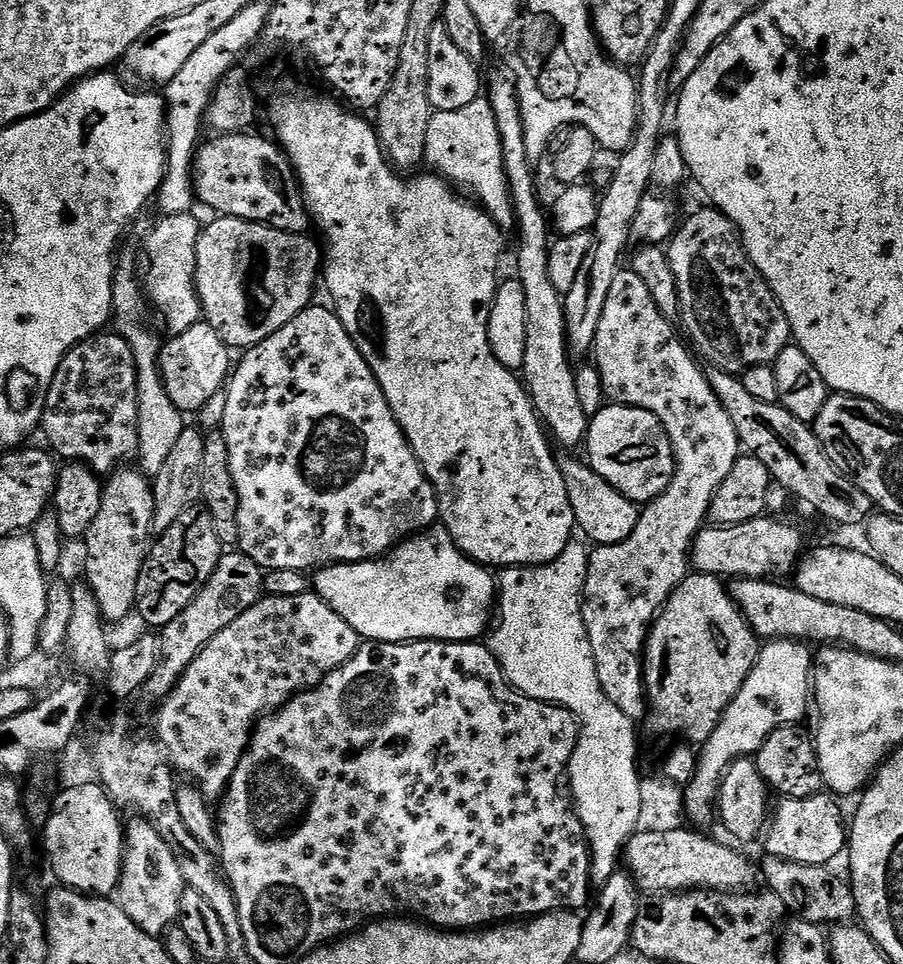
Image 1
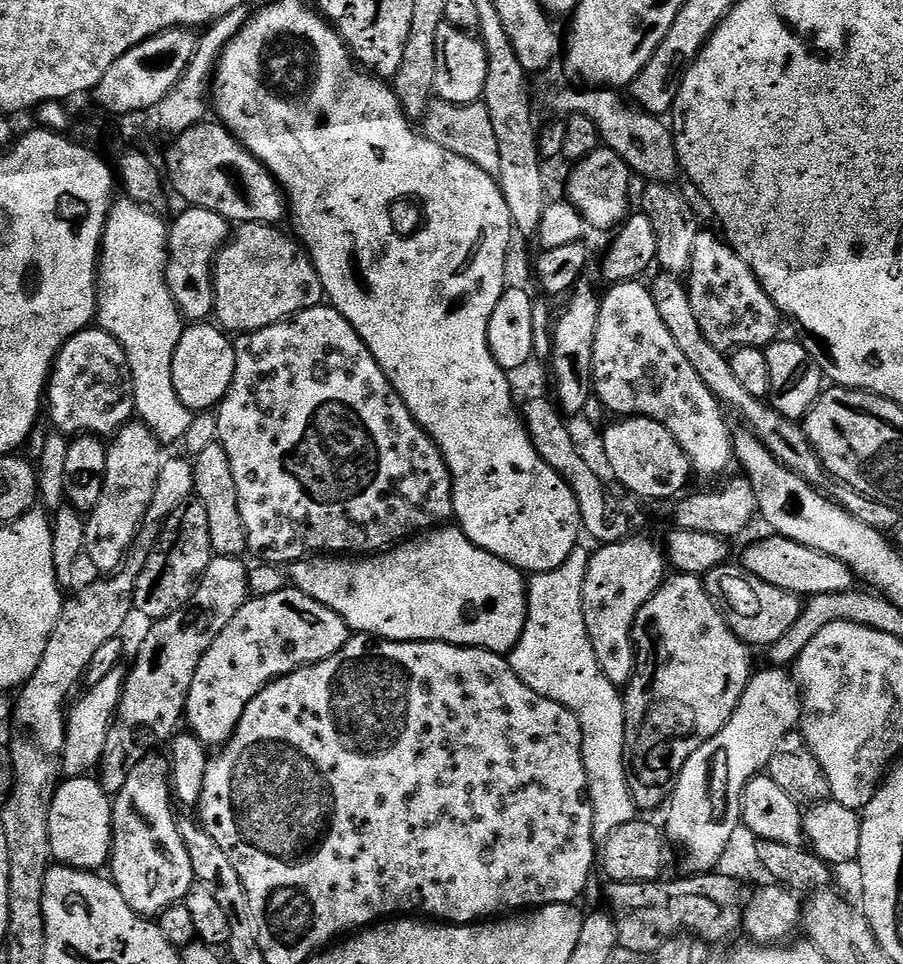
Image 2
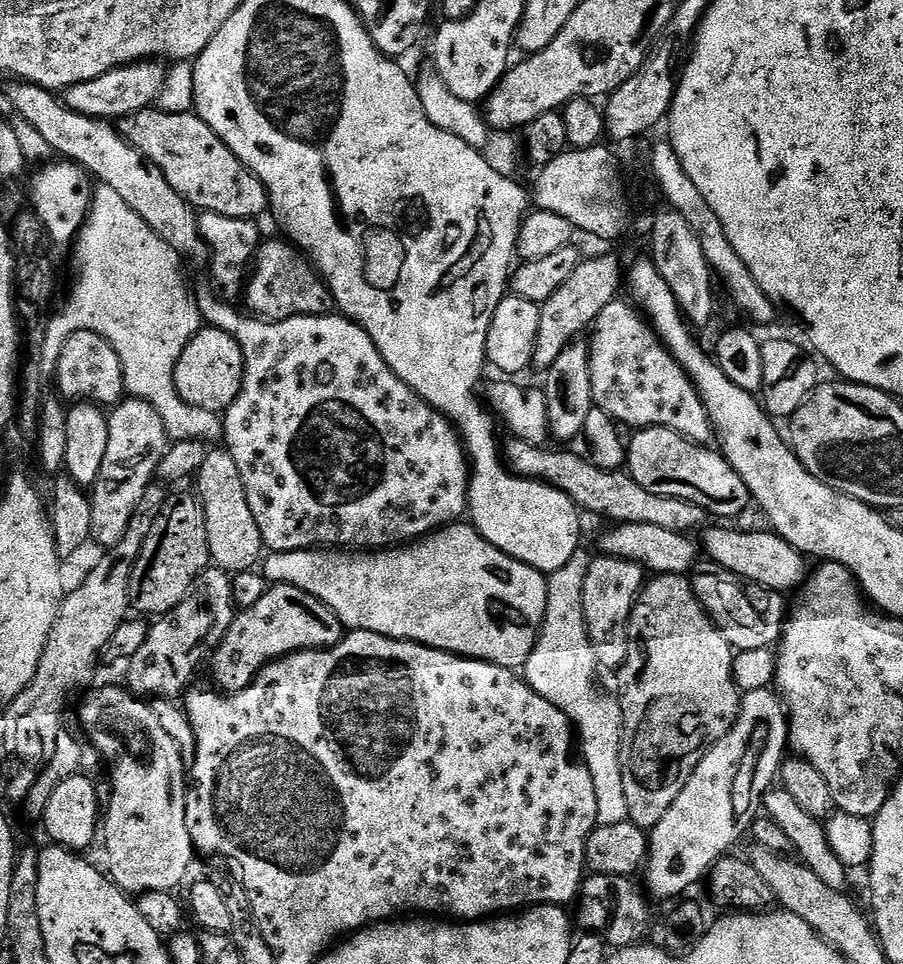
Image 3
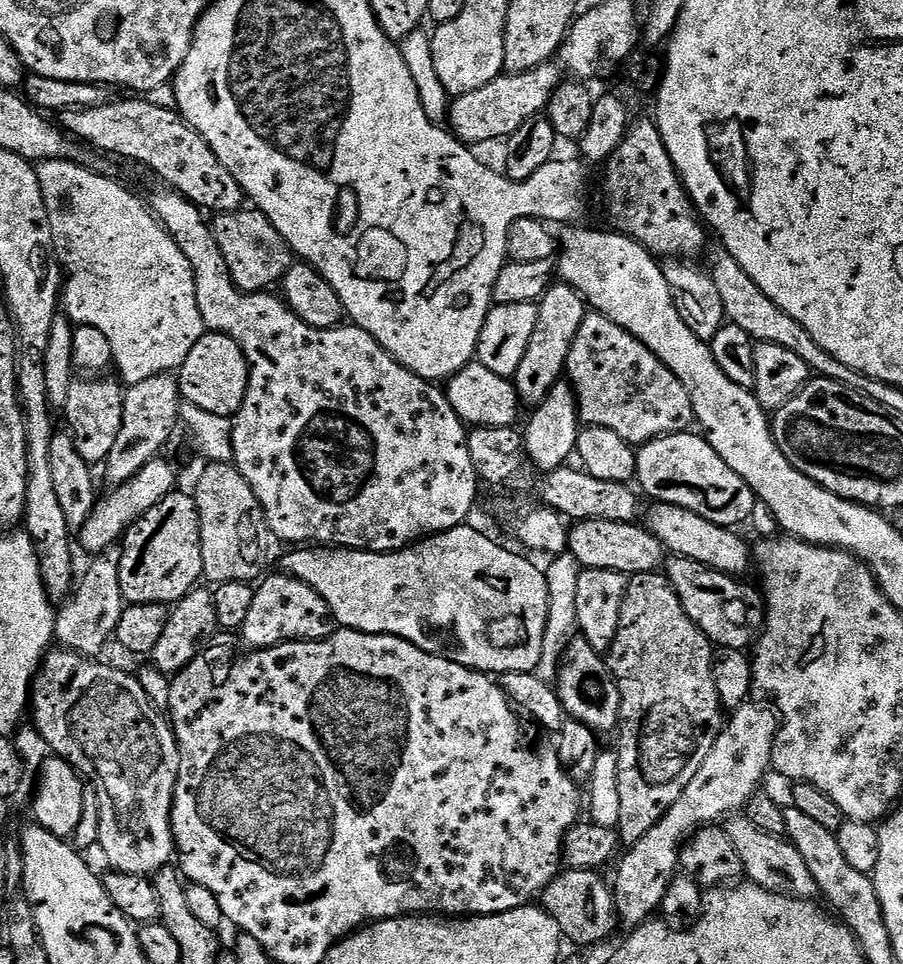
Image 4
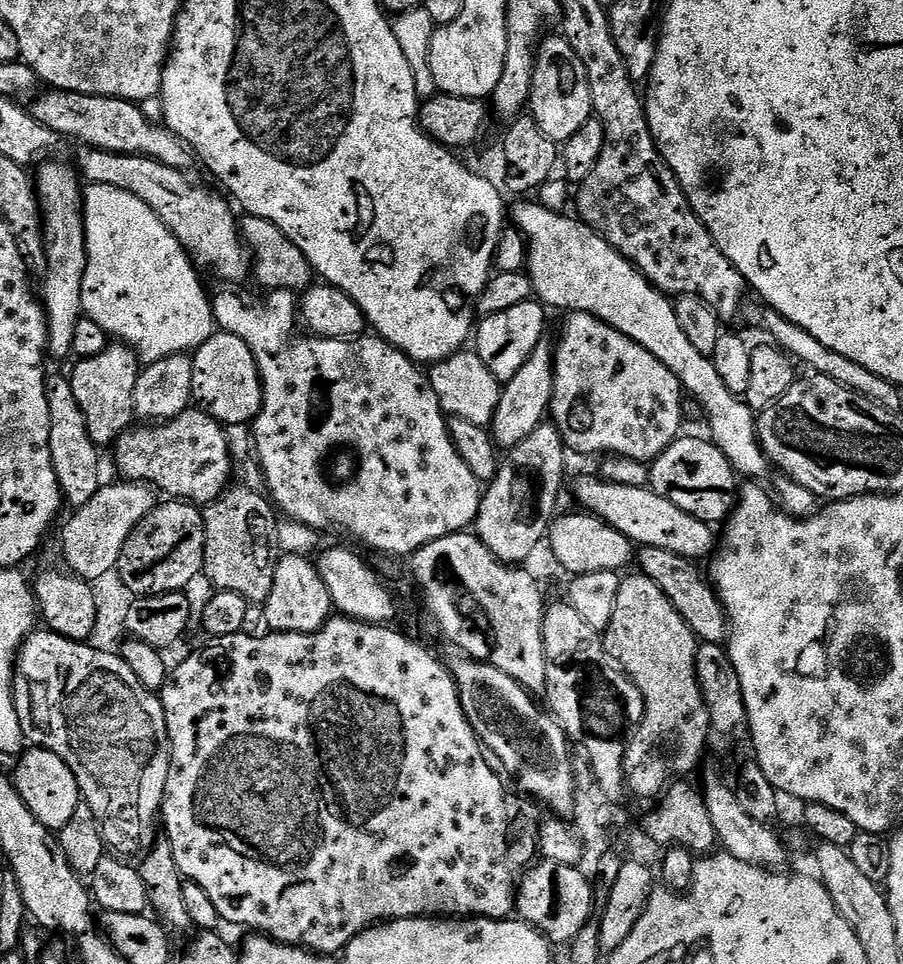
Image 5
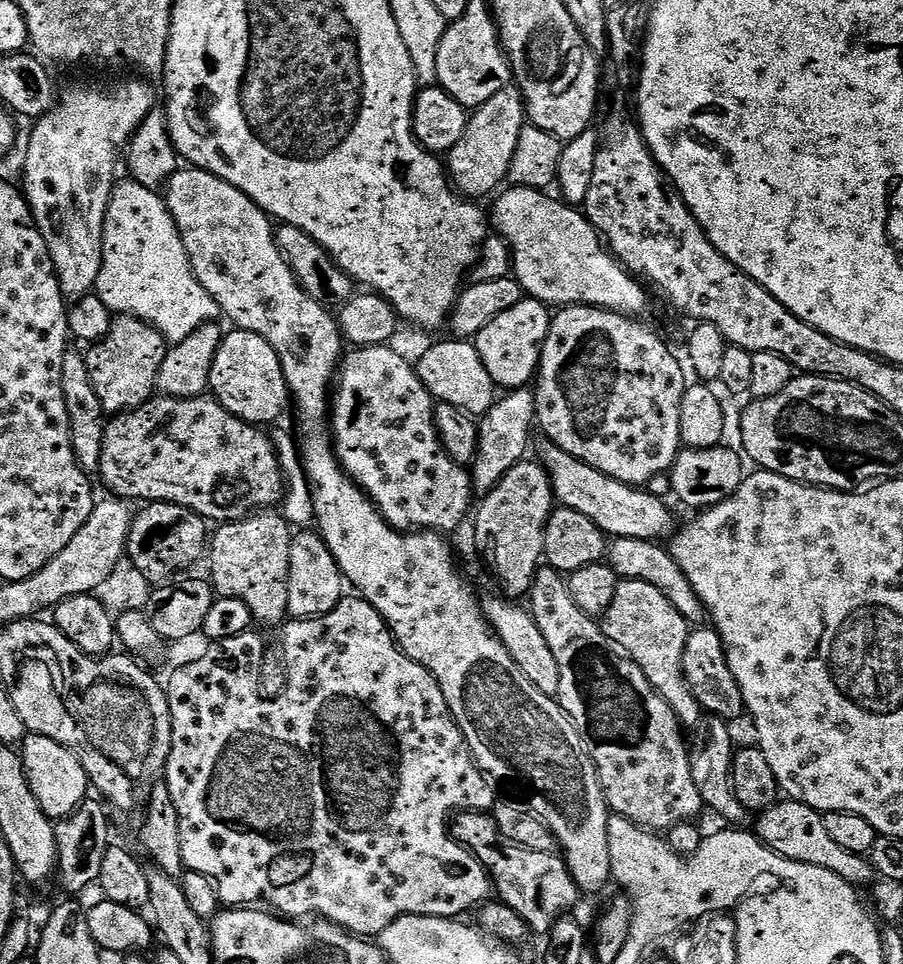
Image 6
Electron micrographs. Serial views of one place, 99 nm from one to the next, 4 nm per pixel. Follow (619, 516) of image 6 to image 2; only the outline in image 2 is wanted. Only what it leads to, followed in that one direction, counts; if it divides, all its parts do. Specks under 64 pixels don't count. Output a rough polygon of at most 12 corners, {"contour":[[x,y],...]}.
{"contour":[[768,534],[742,567],[801,598],[841,592],[838,558]]}

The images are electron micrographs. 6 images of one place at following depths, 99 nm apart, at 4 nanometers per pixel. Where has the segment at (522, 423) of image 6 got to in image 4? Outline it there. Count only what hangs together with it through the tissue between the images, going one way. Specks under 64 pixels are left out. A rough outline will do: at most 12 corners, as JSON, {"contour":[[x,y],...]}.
{"contour":[[563,282],[538,301],[514,377],[535,410],[561,383],[586,302]]}

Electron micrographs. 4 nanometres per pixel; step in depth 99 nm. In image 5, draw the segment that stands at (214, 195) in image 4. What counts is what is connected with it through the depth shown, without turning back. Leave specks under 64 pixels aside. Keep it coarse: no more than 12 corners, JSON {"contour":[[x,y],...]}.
{"contour":[[53,88],[38,123],[80,146],[191,169],[193,149],[139,103]]}

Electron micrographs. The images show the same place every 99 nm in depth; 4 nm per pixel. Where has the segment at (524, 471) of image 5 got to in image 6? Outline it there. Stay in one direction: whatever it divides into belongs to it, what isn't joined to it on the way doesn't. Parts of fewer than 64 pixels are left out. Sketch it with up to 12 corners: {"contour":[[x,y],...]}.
{"contour":[[519,460],[483,497],[476,548],[527,597],[554,507],[543,464]]}

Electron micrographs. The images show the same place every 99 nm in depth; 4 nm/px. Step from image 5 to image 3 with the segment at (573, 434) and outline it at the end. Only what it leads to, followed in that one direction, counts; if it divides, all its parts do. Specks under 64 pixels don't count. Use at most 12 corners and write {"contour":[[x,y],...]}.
{"contour":[[617,298],[590,329],[592,402],[701,446],[712,423],[652,325]]}

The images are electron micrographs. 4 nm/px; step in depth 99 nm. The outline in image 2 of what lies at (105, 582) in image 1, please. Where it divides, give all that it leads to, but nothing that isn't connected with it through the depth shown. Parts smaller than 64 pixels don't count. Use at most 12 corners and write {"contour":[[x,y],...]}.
{"contour":[[125,424],[107,449],[86,559],[123,565],[154,498],[160,441]]}

